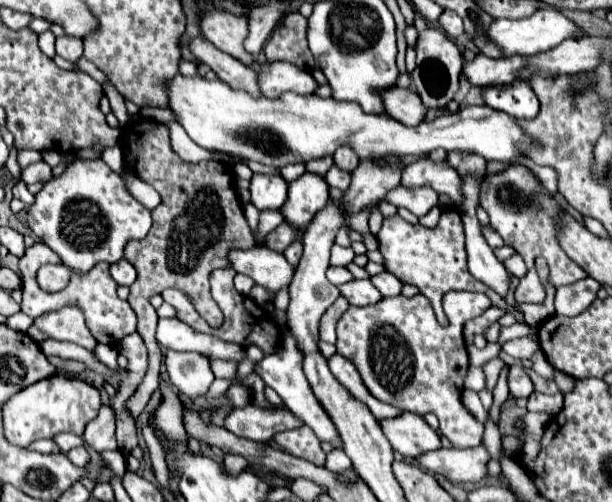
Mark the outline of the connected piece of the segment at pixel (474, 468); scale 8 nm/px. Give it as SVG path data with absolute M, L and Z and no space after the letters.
M483 445L479 447L467 447L467 449L437 449L437 451L425 451L425 455L419 455L417 465L439 473L439 465L441 465L441 473L451 481L457 483L475 483L481 481L483 477L487 477L487 465L489 461L489 453L485 451Z

